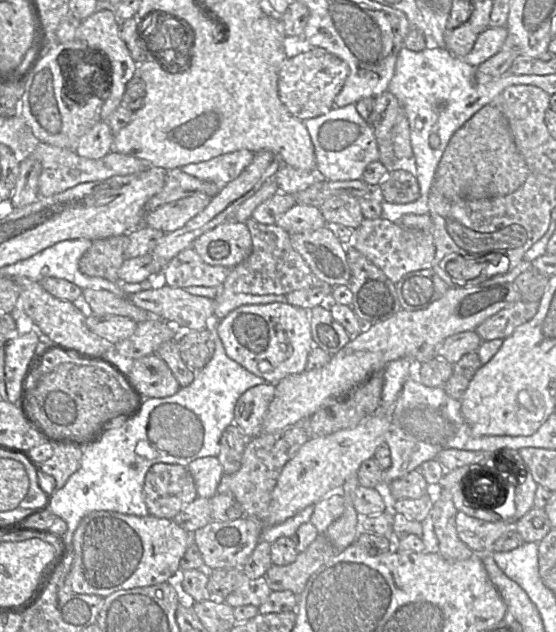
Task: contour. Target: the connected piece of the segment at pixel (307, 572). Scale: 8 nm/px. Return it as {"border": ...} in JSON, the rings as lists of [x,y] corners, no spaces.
{"border":[[[319,534],[294,562],[285,566],[272,565],[263,577],[272,592],[289,590],[299,596],[310,576],[336,554],[337,550],[327,537]]]}

